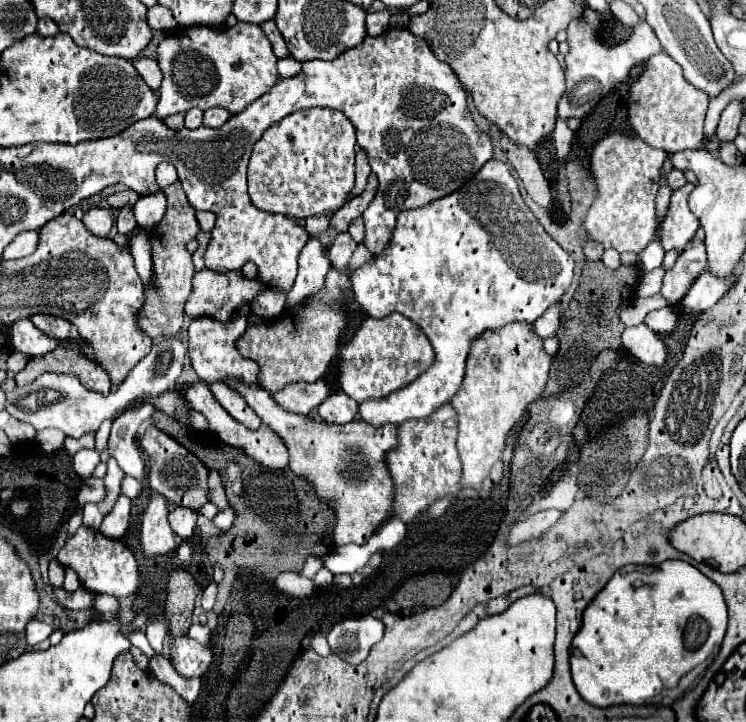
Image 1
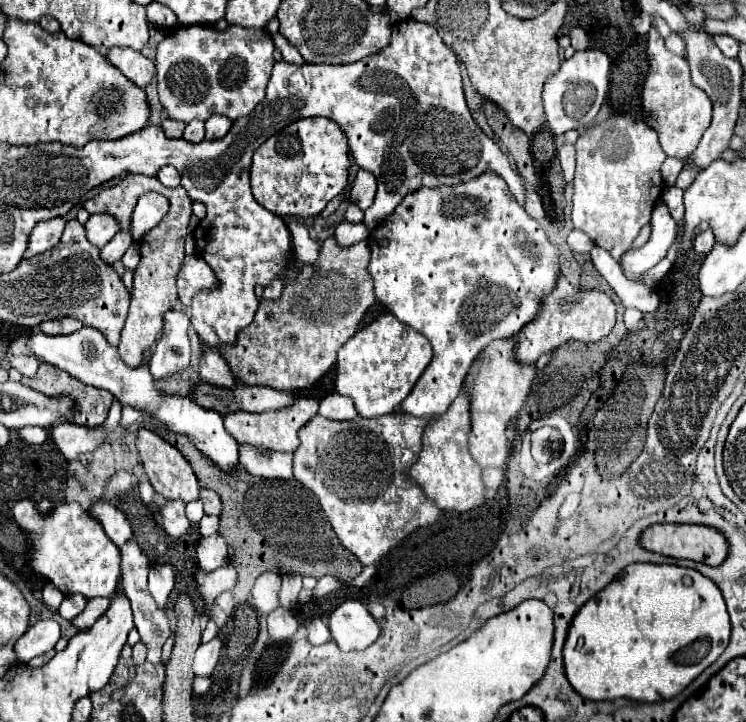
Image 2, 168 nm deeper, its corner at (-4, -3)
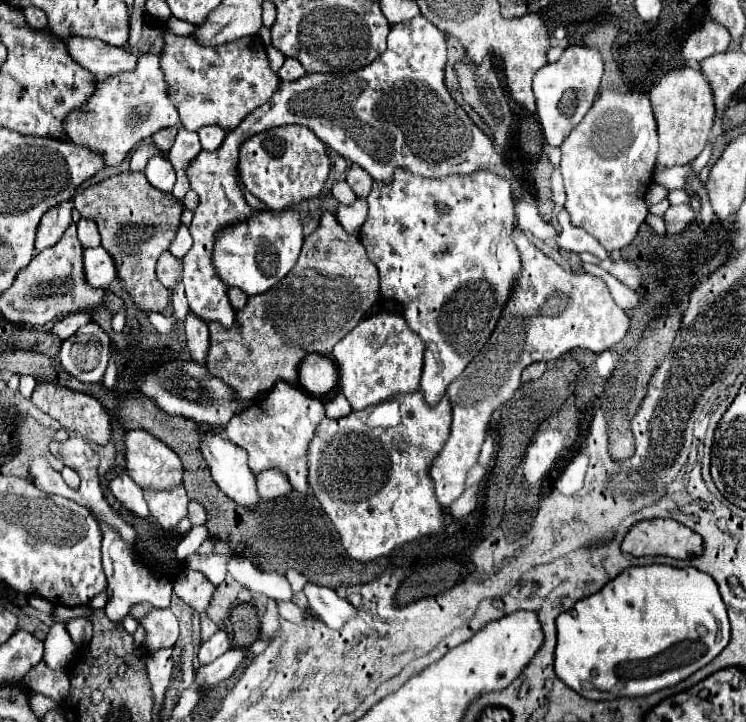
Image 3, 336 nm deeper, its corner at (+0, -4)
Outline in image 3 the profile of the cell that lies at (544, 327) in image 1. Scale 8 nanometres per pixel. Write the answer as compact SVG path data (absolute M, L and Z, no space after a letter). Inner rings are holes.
M514 229L514 243L522 255L522 275L516 283L516 291L512 293L514 297L508 301L508 307L504 307L504 315L500 317L492 339L488 339L476 359L464 369L460 379L448 387L452 429L448 441L428 471L434 481L436 499L442 507L450 507L464 493L466 473L478 459L492 411L506 403L520 387L524 367L536 361L558 359L566 351L578 347L602 353L620 343L630 329L630 317L614 303L600 277L564 271L556 261L532 245L520 229ZM542 299L560 299L560 303L548 305L542 303Z

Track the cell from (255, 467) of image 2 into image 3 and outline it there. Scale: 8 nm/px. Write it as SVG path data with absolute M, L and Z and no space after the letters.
M266 469L256 473L256 487L262 499L276 499L290 493L292 485L280 469Z

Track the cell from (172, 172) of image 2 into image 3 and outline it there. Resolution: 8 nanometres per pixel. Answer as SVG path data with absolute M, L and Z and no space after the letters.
M152 157L148 161L148 169L144 169L144 175L148 177L150 185L154 185L160 191L170 193L174 183L176 183L176 171L172 163L164 157Z

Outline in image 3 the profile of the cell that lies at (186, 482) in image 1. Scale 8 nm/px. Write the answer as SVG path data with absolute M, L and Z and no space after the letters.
M142 429L126 433L126 471L142 489L152 491L172 491L174 487L182 485L184 477L184 469L178 455L166 443L160 443L160 439L148 435Z

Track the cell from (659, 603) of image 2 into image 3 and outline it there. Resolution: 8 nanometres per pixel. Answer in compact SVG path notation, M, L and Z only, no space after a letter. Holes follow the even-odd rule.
M644 565L644 567L628 567L624 569L618 577L614 577L610 583L604 585L604 589L600 589L598 593L584 597L580 603L576 603L570 611L562 613L556 619L556 627L558 627L558 645L556 645L556 675L570 687L574 689L578 695L586 697L586 699L594 699L594 701L602 701L602 699L618 699L618 697L646 697L650 693L656 693L660 689L666 687L674 687L680 681L684 681L686 677L690 677L692 673L696 673L700 667L708 665L730 641L730 623L728 623L728 615L726 615L726 607L720 599L718 587L714 583L714 579L708 573L696 571L692 567L686 569L676 569L676 567L668 567L668 565ZM696 625L704 625L706 633L700 635L696 631Z

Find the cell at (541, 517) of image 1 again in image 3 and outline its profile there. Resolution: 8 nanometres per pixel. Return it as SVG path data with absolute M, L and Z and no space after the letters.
M578 453L556 481L556 489L566 495L578 493L583 486L586 465L588 465L588 455Z

